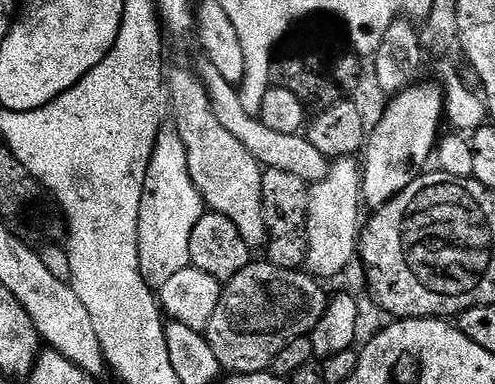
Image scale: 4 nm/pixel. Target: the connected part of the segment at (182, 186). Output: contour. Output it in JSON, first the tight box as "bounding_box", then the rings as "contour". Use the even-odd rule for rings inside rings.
{"bounding_box":[139,132,205,287],"contour":[[[160,132],[155,140],[139,216],[139,263],[144,278],[155,287],[160,287],[177,271],[192,264],[193,231],[205,212],[203,196],[190,177],[185,143],[177,132],[167,132]]]}

